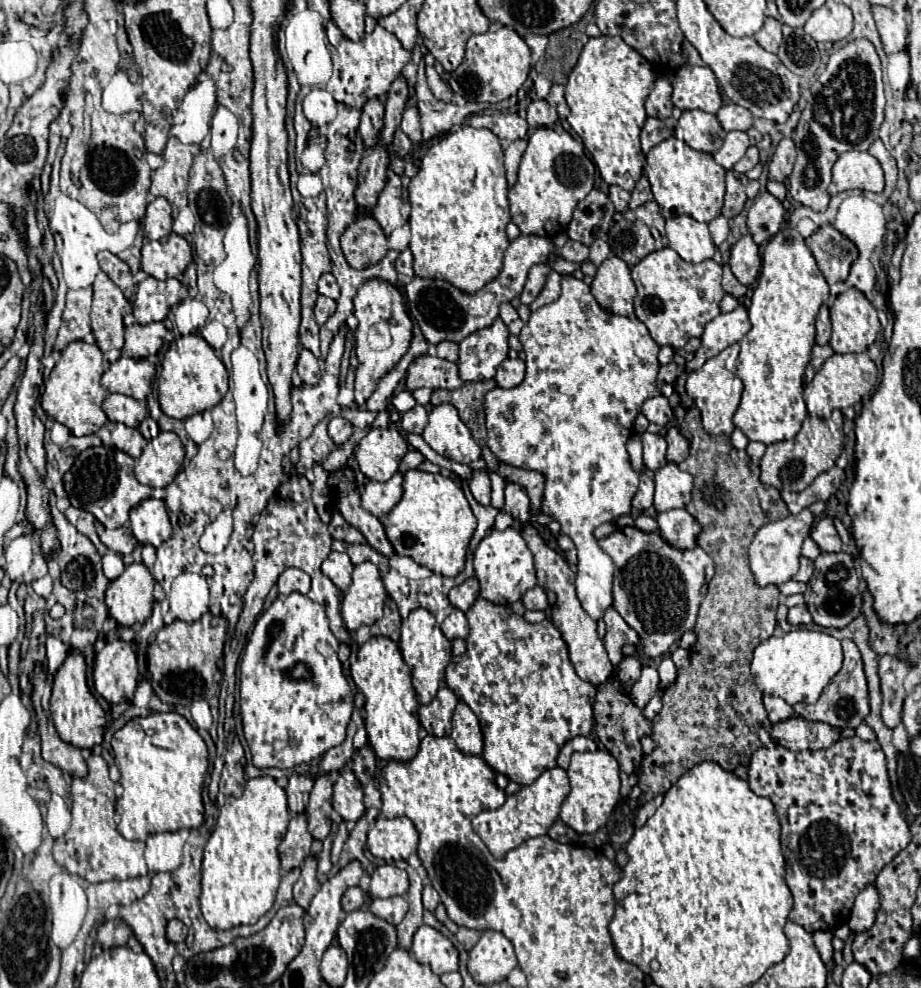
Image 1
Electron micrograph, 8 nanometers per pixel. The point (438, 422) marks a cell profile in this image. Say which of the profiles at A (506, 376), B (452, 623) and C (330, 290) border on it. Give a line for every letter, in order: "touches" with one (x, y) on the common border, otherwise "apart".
A: apart
B: apart
C: apart

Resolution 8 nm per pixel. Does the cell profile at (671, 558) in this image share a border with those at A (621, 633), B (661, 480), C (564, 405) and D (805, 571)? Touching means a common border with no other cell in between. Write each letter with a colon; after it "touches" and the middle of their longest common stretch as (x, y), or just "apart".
A: touches (626, 622)
B: apart
C: touches (613, 569)
D: apart

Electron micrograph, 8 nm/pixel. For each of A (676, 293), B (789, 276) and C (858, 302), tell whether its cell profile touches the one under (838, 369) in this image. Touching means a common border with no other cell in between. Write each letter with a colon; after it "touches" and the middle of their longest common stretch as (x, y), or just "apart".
A: apart
B: touches (802, 394)
C: touches (850, 352)

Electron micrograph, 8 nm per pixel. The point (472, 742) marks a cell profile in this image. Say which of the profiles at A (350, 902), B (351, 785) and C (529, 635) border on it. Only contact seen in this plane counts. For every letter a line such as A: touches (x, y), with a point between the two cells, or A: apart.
A: apart
B: apart
C: touches (478, 722)

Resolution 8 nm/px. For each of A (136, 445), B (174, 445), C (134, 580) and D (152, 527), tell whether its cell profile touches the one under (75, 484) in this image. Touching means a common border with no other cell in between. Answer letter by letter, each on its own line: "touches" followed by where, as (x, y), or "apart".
A: touches (124, 452)
B: touches (138, 479)
C: apart
D: touches (134, 506)

